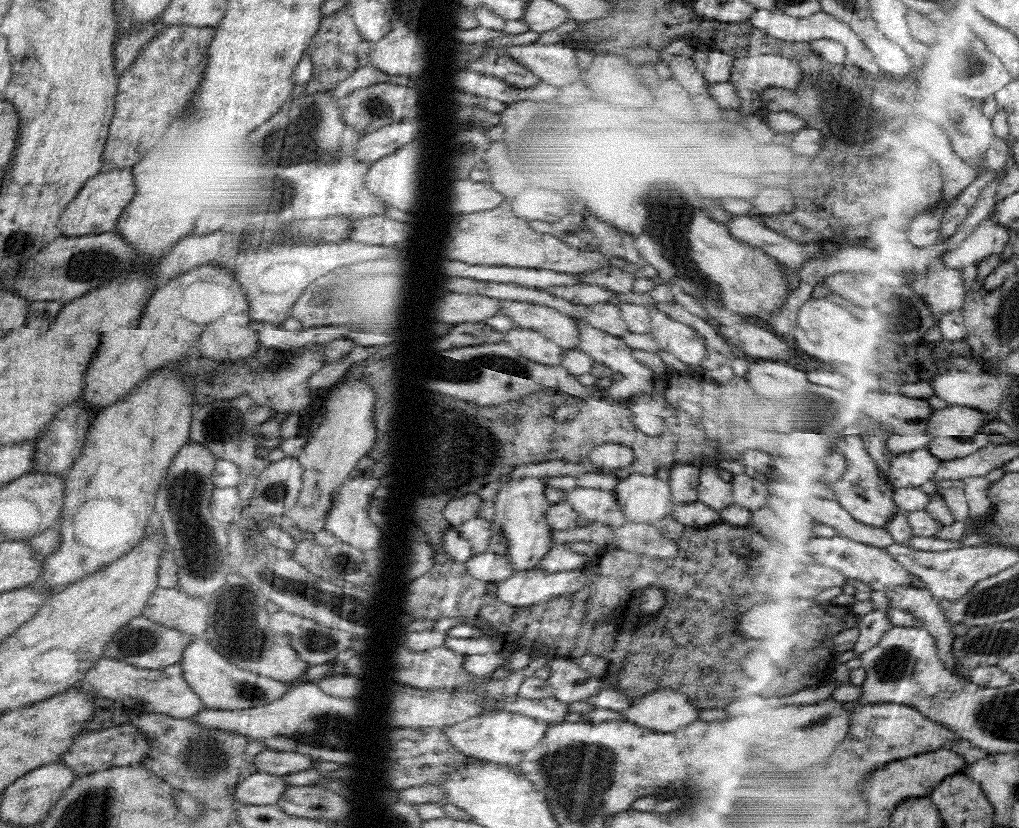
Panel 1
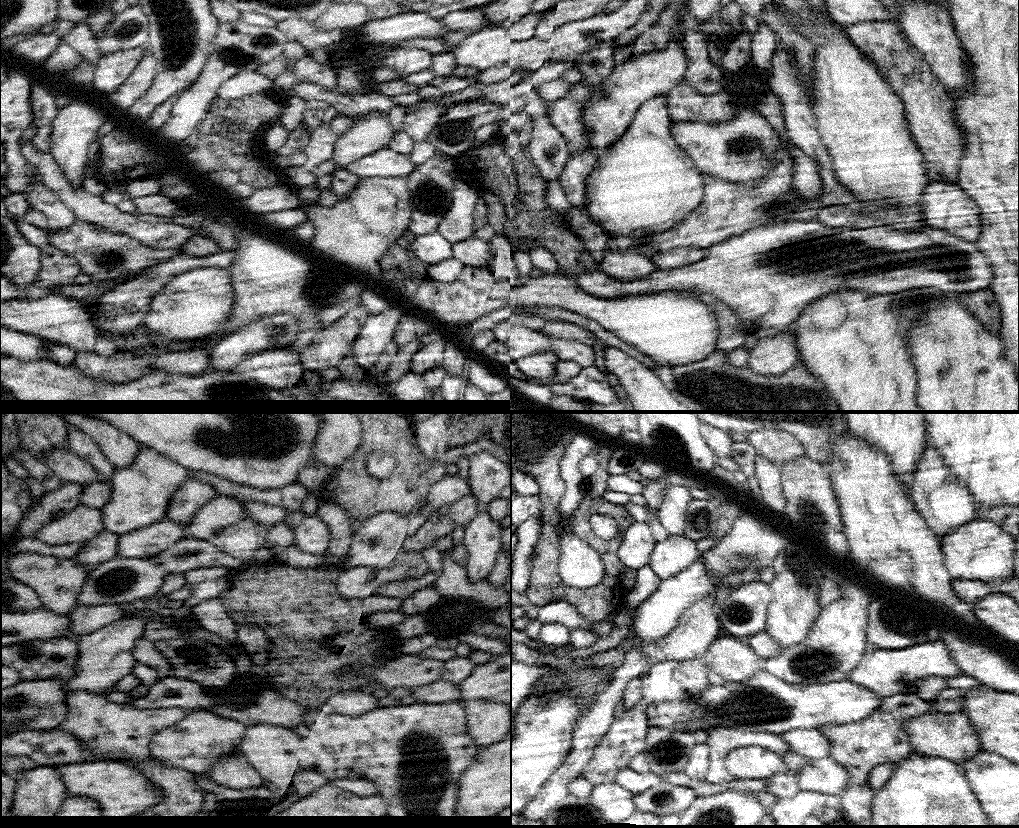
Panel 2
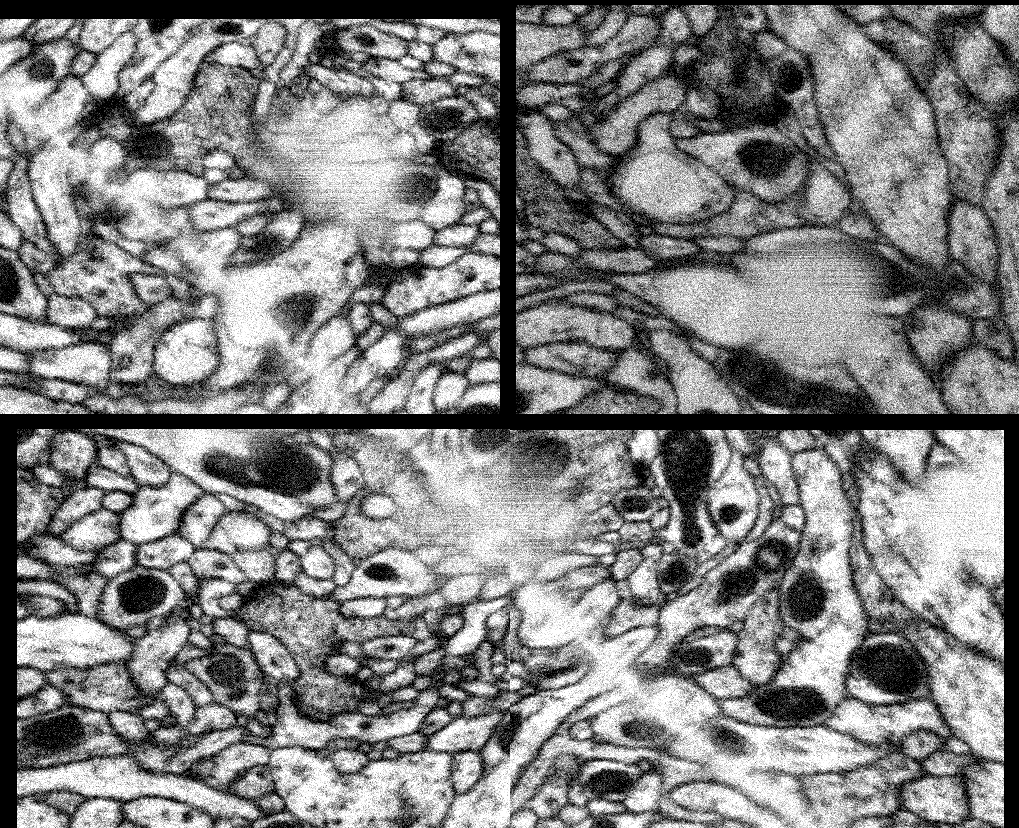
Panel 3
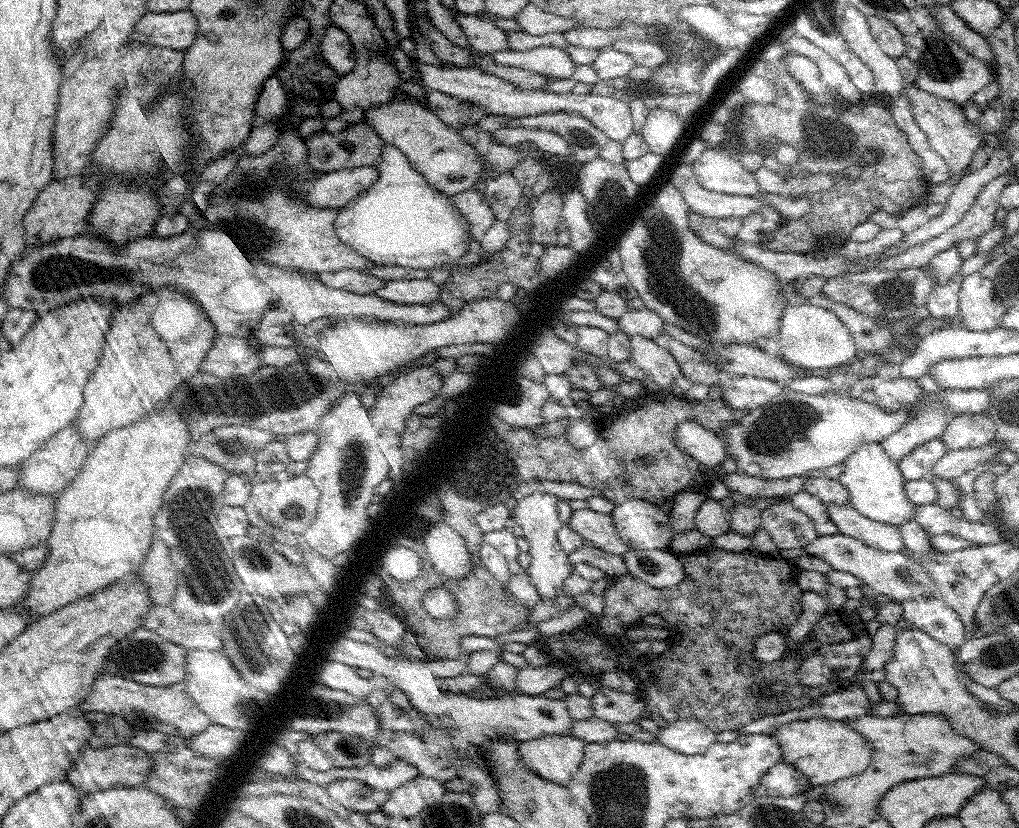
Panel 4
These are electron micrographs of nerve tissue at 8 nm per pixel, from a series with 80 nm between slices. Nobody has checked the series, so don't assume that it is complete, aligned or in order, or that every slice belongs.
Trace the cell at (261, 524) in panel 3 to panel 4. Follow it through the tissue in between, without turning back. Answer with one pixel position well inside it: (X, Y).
(808, 504)

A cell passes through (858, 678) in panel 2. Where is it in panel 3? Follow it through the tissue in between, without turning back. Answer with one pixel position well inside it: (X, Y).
(866, 723)

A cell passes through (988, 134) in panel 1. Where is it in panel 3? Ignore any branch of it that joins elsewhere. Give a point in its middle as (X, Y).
(53, 196)

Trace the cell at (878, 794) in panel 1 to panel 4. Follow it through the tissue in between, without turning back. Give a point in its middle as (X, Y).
(907, 807)

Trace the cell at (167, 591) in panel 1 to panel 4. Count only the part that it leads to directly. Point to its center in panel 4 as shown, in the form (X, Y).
(162, 620)

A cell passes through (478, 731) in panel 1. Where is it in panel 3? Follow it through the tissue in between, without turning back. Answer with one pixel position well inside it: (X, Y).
(467, 769)

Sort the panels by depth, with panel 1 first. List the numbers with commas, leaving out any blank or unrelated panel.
1, 4, 2, 3

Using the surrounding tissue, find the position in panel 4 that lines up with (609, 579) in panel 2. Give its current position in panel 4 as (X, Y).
(410, 616)

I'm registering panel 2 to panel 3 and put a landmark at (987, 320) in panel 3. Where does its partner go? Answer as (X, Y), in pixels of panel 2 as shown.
(973, 291)

